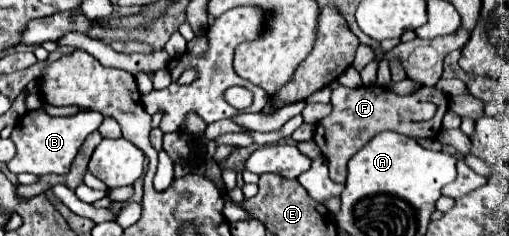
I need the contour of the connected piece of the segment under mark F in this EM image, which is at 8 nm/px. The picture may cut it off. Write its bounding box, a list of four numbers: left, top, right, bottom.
[314,86,448,184]

